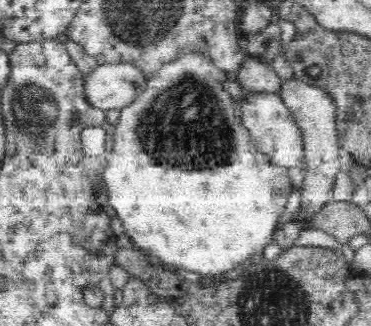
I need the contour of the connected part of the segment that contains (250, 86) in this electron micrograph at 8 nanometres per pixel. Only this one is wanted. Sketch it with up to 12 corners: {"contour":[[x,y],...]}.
{"contour":[[247,56],[236,81],[248,92],[279,92],[282,81],[261,57]]}

